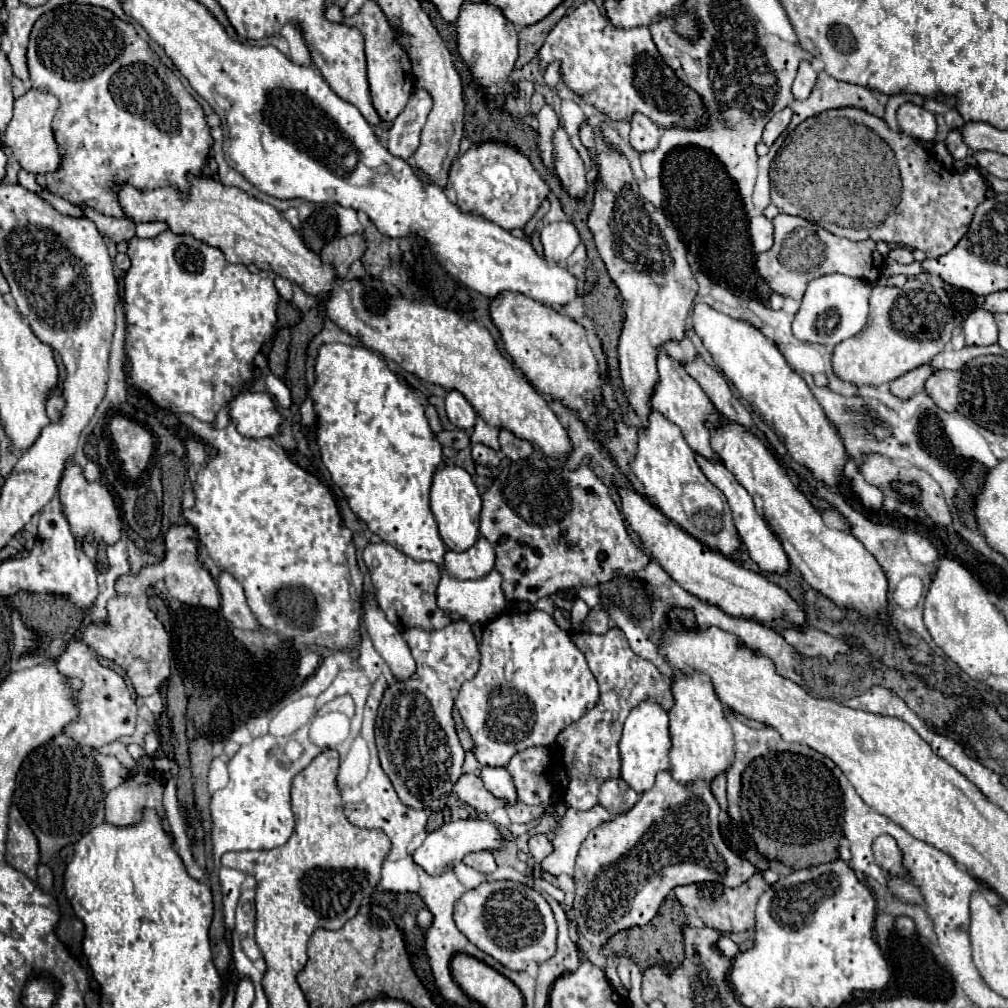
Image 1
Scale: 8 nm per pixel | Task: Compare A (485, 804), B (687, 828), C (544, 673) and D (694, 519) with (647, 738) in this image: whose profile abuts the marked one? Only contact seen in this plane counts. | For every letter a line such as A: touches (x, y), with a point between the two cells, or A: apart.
A: apart
B: touches (654, 781)
C: apart
D: apart

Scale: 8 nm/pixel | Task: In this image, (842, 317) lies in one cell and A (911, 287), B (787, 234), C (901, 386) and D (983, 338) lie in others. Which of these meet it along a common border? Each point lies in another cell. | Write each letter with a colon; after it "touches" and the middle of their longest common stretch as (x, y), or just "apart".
A: touches (866, 319)
B: touches (831, 274)
C: apart
D: apart

